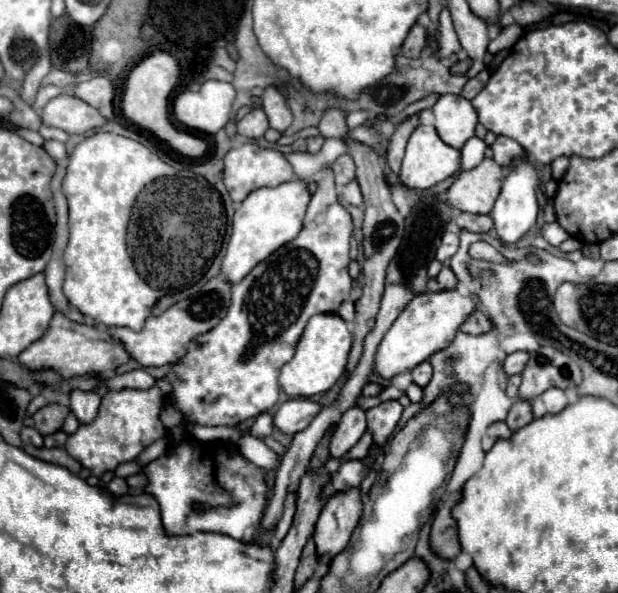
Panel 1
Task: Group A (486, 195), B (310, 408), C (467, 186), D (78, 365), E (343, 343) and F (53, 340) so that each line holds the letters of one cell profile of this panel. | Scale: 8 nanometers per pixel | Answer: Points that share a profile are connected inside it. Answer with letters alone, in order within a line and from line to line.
A C
B
D F
E

